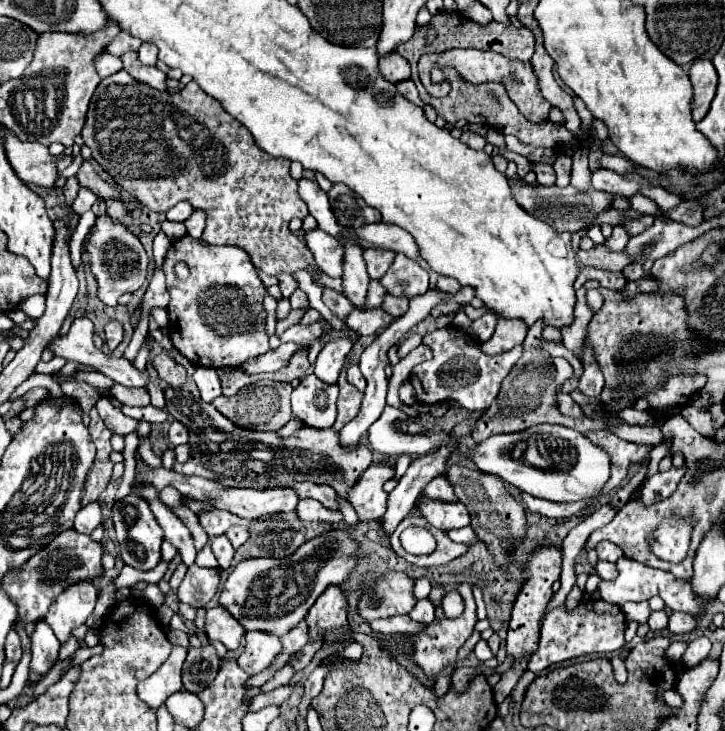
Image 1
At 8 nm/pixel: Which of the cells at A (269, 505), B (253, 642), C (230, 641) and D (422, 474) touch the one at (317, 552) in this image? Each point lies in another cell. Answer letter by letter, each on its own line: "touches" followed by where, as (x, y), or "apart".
A: apart
B: touches (264, 631)
C: touches (233, 616)
D: apart

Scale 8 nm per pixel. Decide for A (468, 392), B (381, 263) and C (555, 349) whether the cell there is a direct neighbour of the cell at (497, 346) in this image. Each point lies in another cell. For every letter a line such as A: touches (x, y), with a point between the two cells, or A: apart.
A: touches (498, 353)
B: apart
C: apart

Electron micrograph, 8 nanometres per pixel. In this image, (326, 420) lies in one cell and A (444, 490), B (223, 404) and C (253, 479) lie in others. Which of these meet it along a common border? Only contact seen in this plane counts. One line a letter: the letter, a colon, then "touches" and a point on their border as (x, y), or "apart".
A: apart
B: touches (290, 404)
C: touches (316, 428)

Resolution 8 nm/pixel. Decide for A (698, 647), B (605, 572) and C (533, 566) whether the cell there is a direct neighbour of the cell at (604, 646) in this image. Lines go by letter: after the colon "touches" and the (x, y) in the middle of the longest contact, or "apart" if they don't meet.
A: apart
B: apart
C: touches (539, 639)

